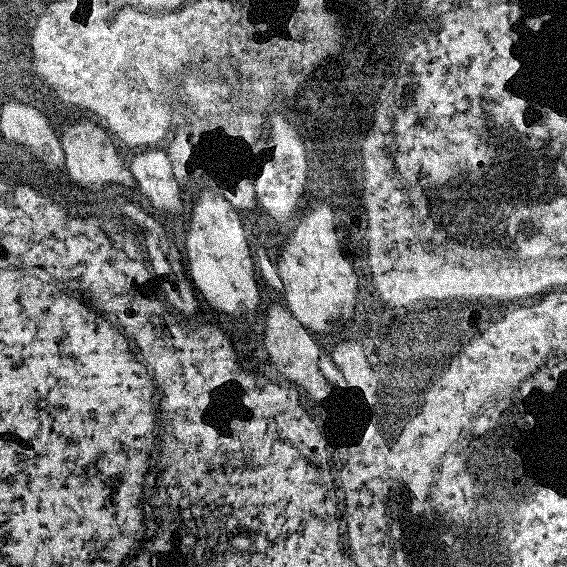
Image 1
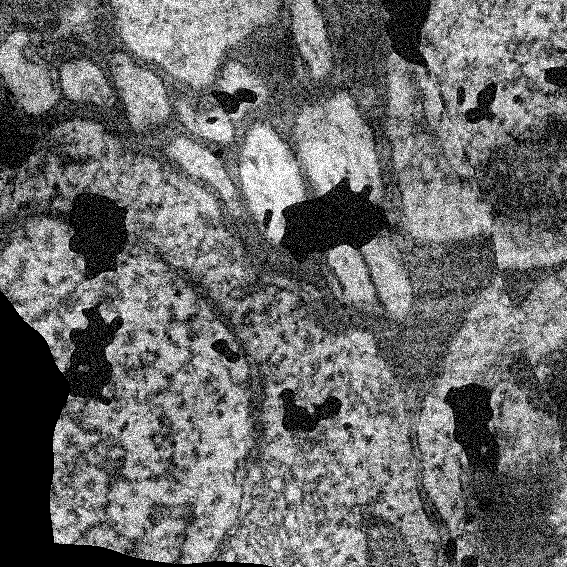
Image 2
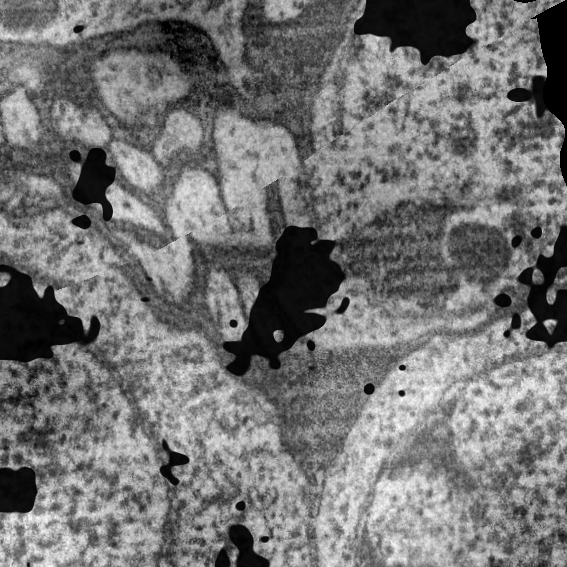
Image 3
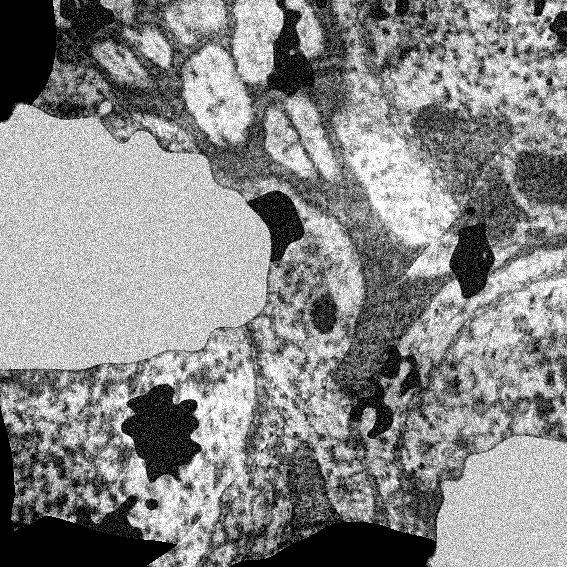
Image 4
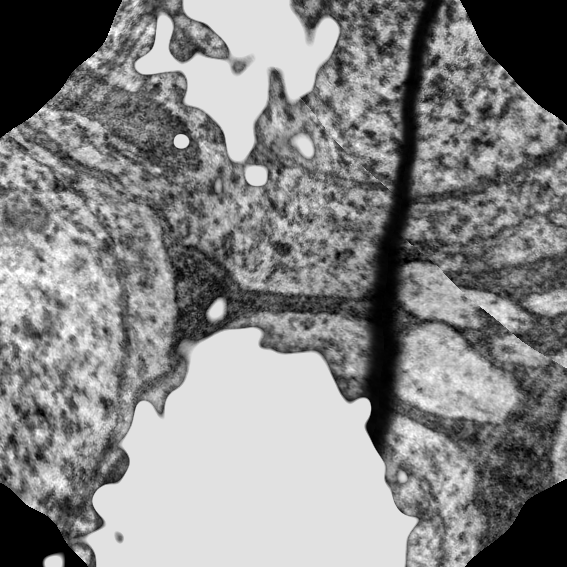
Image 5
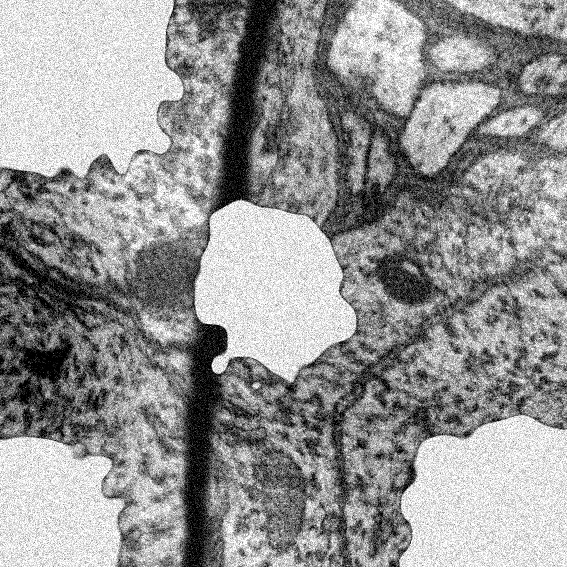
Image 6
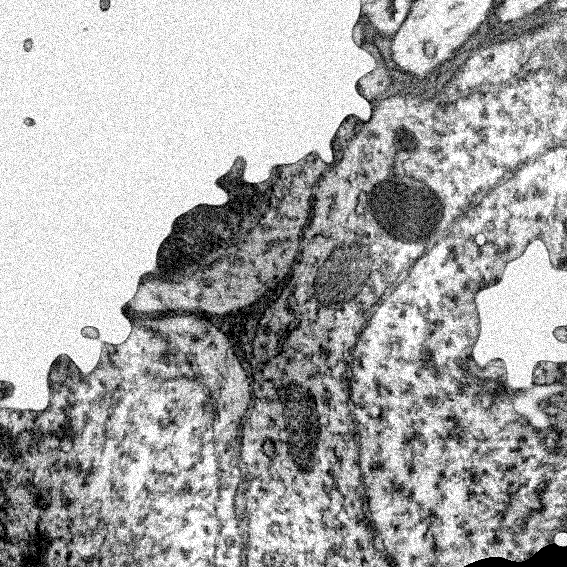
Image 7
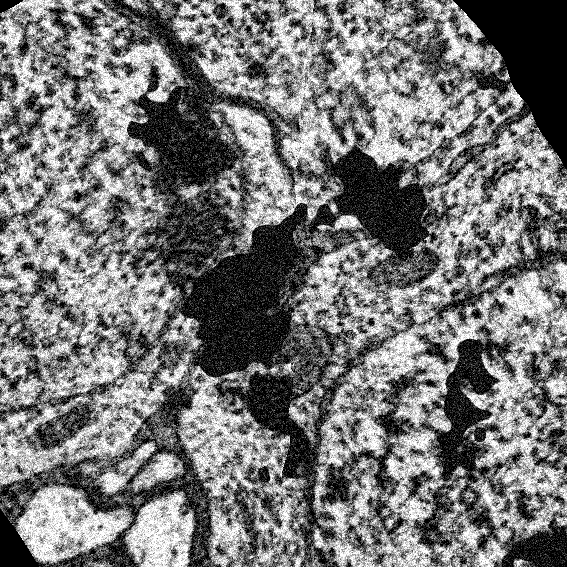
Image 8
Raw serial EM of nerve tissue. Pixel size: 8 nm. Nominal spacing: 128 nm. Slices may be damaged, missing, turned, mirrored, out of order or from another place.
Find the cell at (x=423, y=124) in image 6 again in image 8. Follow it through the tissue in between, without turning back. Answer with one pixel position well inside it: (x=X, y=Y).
(x=160, y=540)

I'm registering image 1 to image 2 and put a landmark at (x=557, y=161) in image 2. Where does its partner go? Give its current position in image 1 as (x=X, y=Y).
(x=507, y=204)

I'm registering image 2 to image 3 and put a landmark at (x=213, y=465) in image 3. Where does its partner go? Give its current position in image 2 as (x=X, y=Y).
(x=313, y=373)

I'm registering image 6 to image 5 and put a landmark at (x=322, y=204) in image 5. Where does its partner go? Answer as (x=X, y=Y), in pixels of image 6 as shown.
(x=362, y=351)

